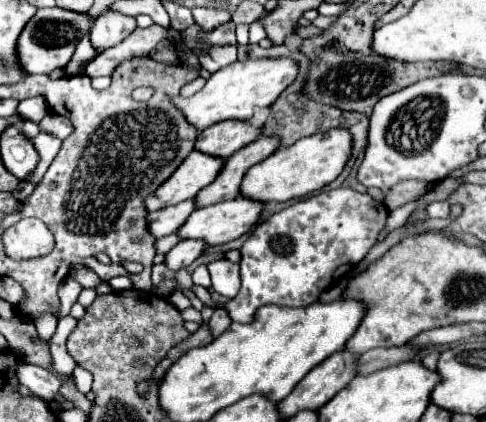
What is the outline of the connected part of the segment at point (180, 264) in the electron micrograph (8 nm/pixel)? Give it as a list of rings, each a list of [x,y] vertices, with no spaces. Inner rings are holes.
[[[185,238],[181,240],[165,258],[165,264],[171,270],[181,270],[187,268],[191,262],[195,262],[203,252],[207,250],[207,244],[199,238]]]

